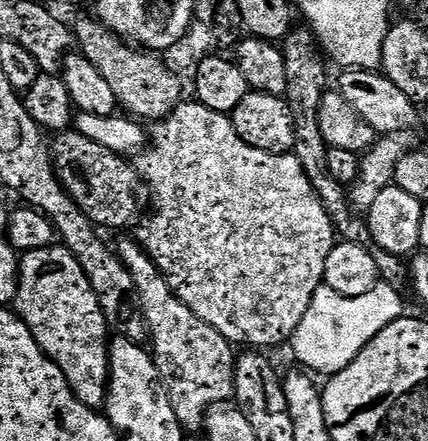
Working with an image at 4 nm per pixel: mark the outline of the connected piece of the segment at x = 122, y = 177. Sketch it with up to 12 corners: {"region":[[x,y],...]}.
{"region":[[75,130],[50,151],[61,186],[97,229],[128,228],[142,181]]}

